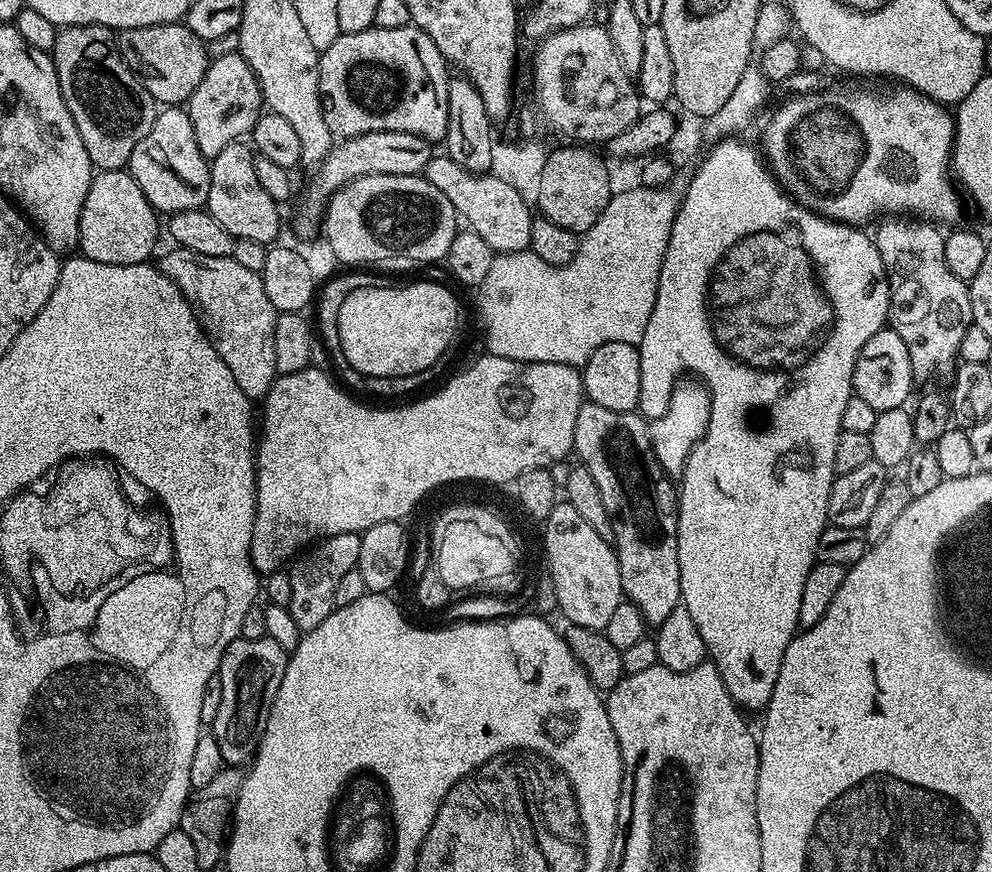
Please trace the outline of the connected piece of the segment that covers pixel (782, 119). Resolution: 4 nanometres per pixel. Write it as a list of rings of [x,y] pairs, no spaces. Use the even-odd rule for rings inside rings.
[[[892,86],[881,97],[870,90],[858,90],[856,88],[828,88],[818,92],[806,92],[793,95],[793,100],[788,100],[772,116],[772,121],[764,128],[764,148],[762,155],[772,170],[781,188],[796,201],[797,204],[807,206],[811,211],[825,216],[827,220],[835,220],[837,224],[850,224],[853,226],[867,225],[867,220],[875,221],[885,214],[903,214],[909,218],[923,218],[937,225],[955,225],[960,216],[960,196],[957,185],[950,175],[950,161],[952,158],[952,138],[956,134],[954,116],[945,105],[931,100],[926,94],[907,86]]]

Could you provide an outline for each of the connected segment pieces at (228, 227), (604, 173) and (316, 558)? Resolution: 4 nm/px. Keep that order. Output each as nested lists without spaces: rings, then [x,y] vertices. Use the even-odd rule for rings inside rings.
[[[231,144],[226,146],[226,150],[222,150],[222,154],[211,157],[212,173],[206,211],[214,218],[214,222],[218,222],[218,226],[222,226],[222,230],[229,232],[236,240],[250,239],[253,242],[271,245],[275,241],[272,239],[280,232],[281,209],[258,182],[254,170],[256,156],[253,149],[245,144]]]
[[[588,146],[568,147],[572,148],[552,148],[548,152],[535,207],[538,212],[540,210],[539,215],[543,219],[571,232],[583,234],[590,230],[590,226],[594,226],[594,222],[598,222],[602,210],[606,210],[614,187],[608,177],[608,168],[596,150]]]
[[[343,532],[342,534],[325,536],[315,546],[309,547],[291,565],[290,602],[287,609],[289,614],[293,616],[294,622],[300,627],[301,633],[314,630],[314,626],[322,626],[322,622],[326,622],[326,618],[336,607],[334,589],[337,588],[338,581],[356,566],[360,537],[361,533],[358,532]]]

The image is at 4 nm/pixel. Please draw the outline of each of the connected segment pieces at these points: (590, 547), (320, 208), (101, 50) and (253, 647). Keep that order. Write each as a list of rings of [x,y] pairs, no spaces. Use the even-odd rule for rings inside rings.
[[[558,502],[550,510],[550,514],[542,522],[544,528],[544,552],[548,555],[547,575],[551,576],[554,588],[557,590],[557,606],[561,613],[564,612],[565,621],[568,624],[577,624],[587,628],[603,630],[606,622],[614,610],[625,599],[624,587],[622,586],[622,574],[618,570],[618,558],[615,547],[602,534],[598,534],[584,521],[578,510],[566,502]]]
[[[402,130],[385,132],[365,132],[363,136],[349,136],[337,143],[330,154],[320,163],[319,168],[311,173],[312,181],[304,192],[304,201],[300,204],[300,213],[296,216],[296,228],[304,236],[317,235],[322,224],[326,205],[333,194],[363,176],[390,174],[391,176],[421,175],[434,155],[433,145],[426,138],[416,134],[406,134]]]
[[[100,24],[61,27],[50,55],[58,74],[58,86],[64,95],[66,110],[70,110],[74,126],[78,126],[78,134],[82,134],[82,146],[86,146],[86,154],[90,154],[93,169],[106,172],[127,169],[128,160],[134,154],[134,146],[138,146],[138,142],[142,142],[142,138],[146,138],[154,126],[158,103],[120,56],[113,29],[103,28]]]
[[[239,635],[221,654],[218,675],[222,682],[222,702],[210,725],[210,734],[218,742],[218,750],[222,750],[225,765],[247,765],[260,749],[278,686],[282,686],[286,674],[288,658],[289,653],[268,635],[262,638]]]

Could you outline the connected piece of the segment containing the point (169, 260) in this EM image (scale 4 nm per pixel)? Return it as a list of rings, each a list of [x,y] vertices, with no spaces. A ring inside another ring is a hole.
[[[179,246],[171,250],[173,252],[165,254],[164,261],[159,261],[160,271],[176,283],[180,293],[195,308],[201,328],[211,340],[214,350],[218,350],[218,358],[222,358],[230,374],[234,374],[234,382],[238,382],[242,394],[246,394],[249,401],[259,401],[267,396],[278,375],[274,362],[274,326],[278,313],[270,298],[266,298],[266,286],[262,286],[259,272],[246,270],[246,266],[234,262],[231,256],[210,258],[210,254],[194,254],[194,250]]]

